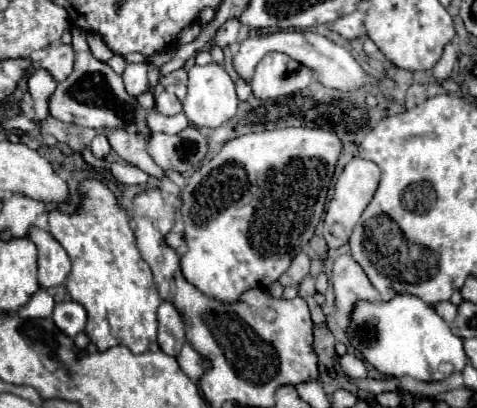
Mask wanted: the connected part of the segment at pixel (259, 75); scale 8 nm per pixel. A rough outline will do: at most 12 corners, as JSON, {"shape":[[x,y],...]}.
{"shape":[[269,52],[251,80],[255,98],[293,94],[313,72],[287,54]]}

